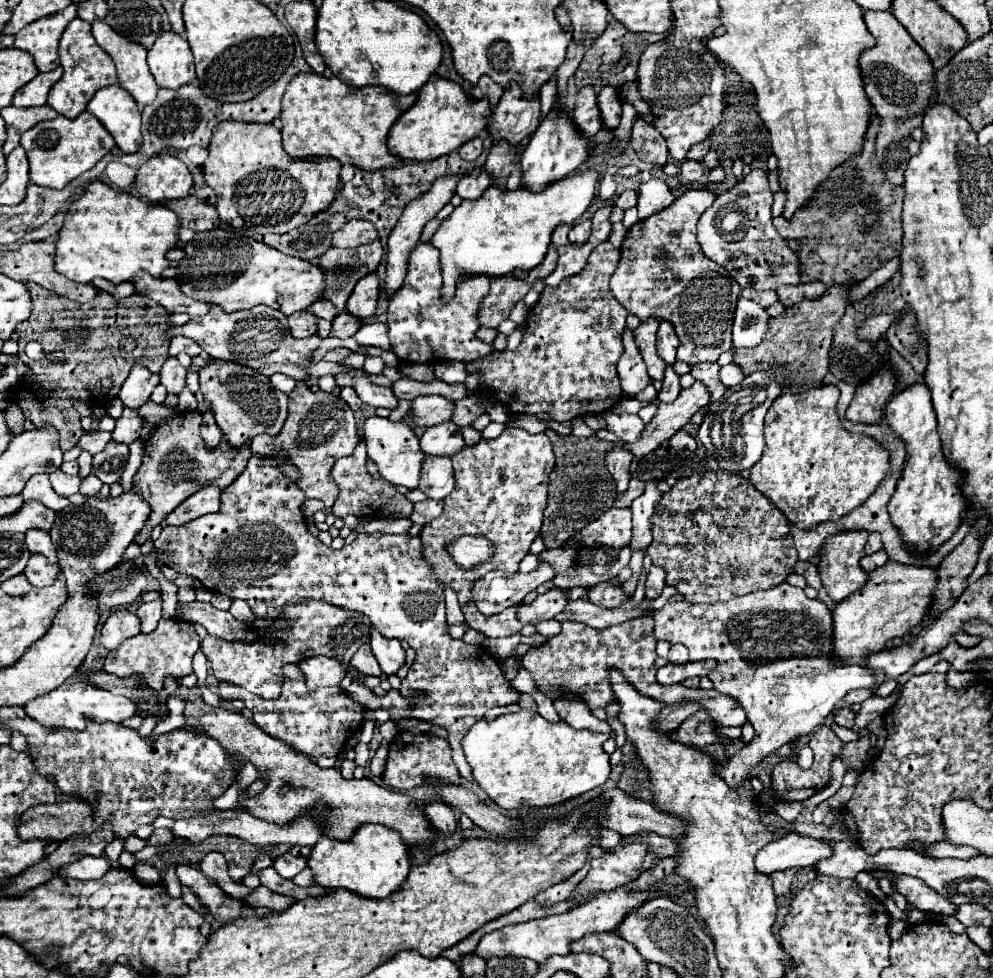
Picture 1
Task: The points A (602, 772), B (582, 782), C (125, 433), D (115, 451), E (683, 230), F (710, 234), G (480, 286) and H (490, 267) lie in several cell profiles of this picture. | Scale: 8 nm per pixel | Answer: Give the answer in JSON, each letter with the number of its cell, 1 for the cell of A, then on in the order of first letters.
{"A":1,"B":1,"C":2,"D":3,"E":4,"F":5,"G":6,"H":7}

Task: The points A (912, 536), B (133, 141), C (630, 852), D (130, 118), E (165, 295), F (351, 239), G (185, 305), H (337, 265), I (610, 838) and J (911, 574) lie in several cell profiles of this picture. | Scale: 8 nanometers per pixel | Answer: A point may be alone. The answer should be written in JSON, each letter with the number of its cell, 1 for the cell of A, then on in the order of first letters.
{"A":1,"B":2,"C":3,"D":2,"E":4,"F":5,"G":4,"H":6,"I":7,"J":8}

